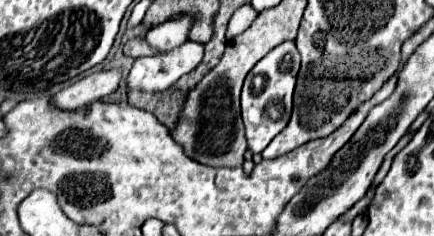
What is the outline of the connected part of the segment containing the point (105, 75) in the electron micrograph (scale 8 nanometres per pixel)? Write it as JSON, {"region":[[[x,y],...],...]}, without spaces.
{"region":[[[100,70],[94,74],[88,74],[74,84],[66,86],[58,94],[52,96],[52,104],[60,110],[78,110],[84,106],[90,106],[94,100],[100,100],[112,92],[116,92],[122,84],[122,70]]]}

